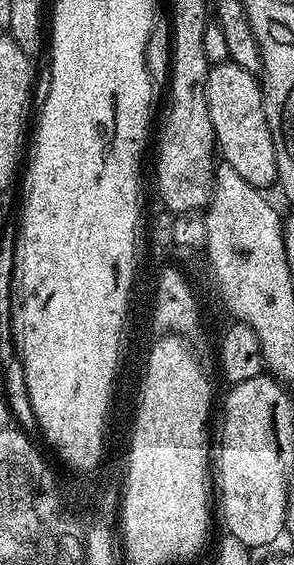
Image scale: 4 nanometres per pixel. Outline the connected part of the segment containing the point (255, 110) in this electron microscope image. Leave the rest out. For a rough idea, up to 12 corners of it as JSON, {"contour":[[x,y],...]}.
{"contour":[[212,65],[205,97],[220,159],[269,190],[275,142],[258,77]]}

